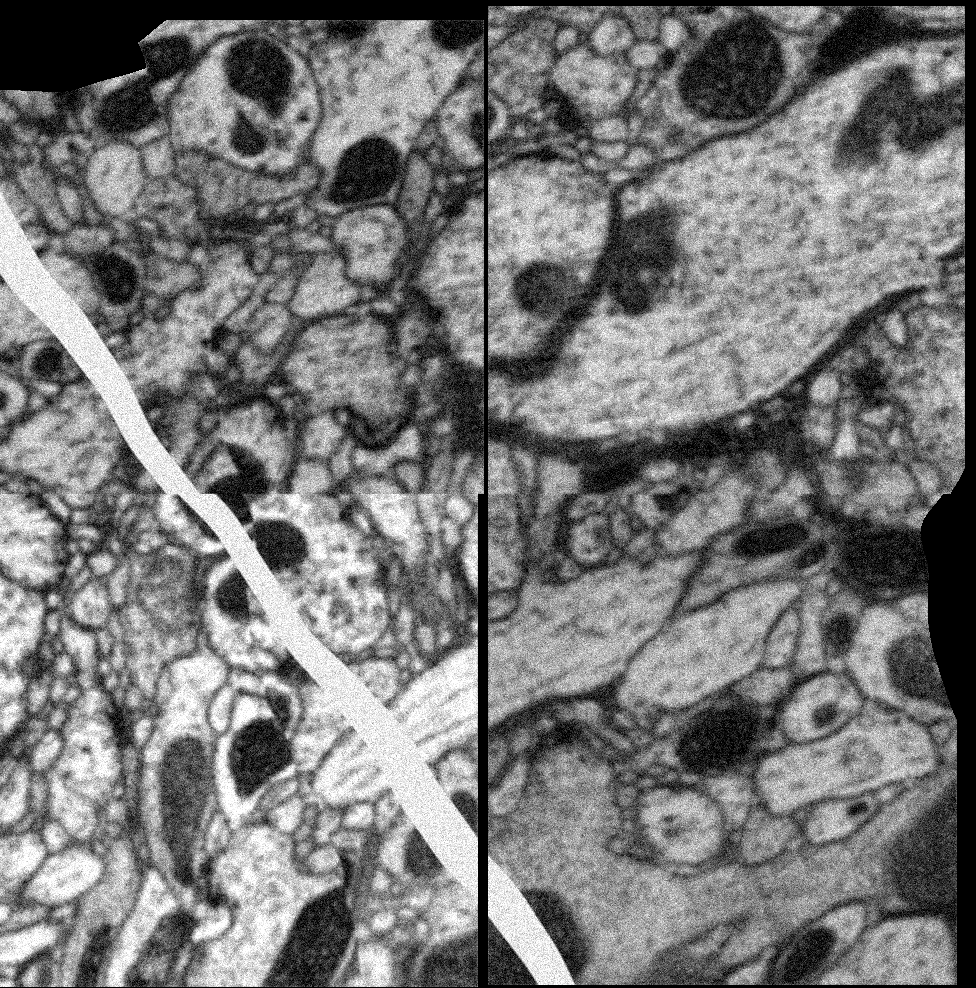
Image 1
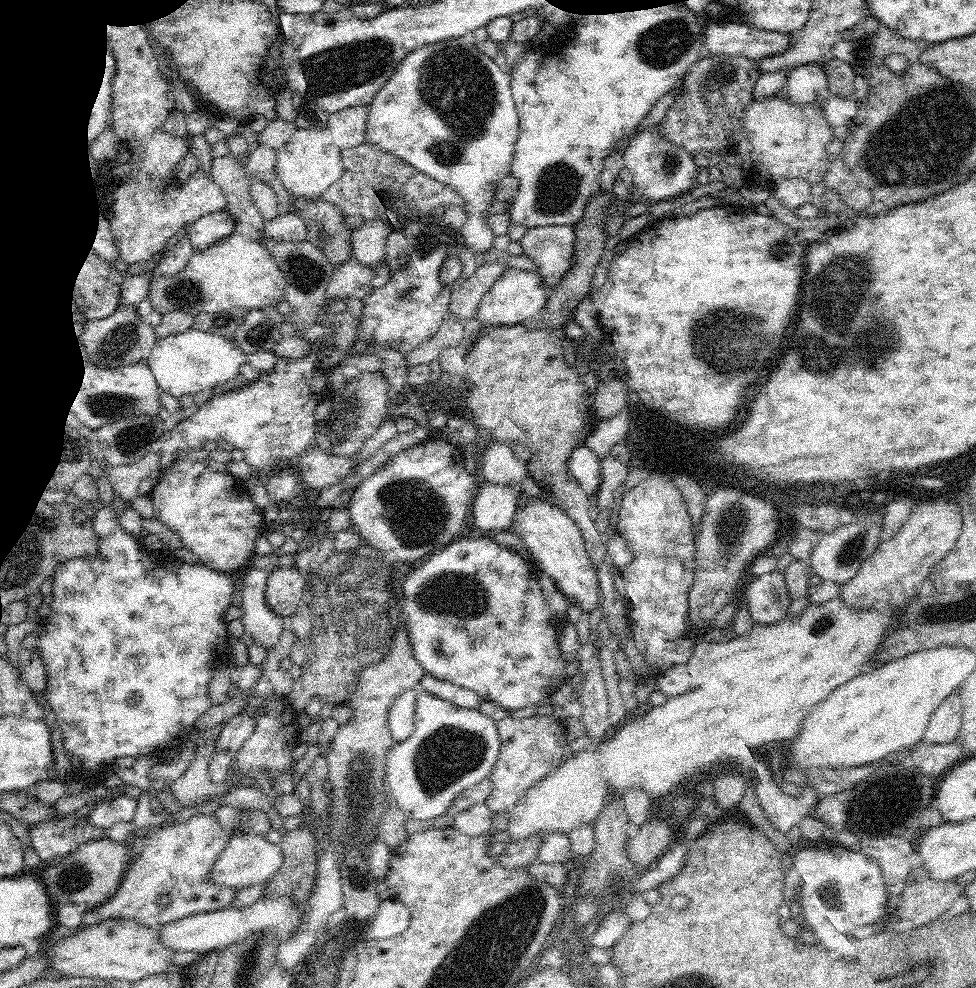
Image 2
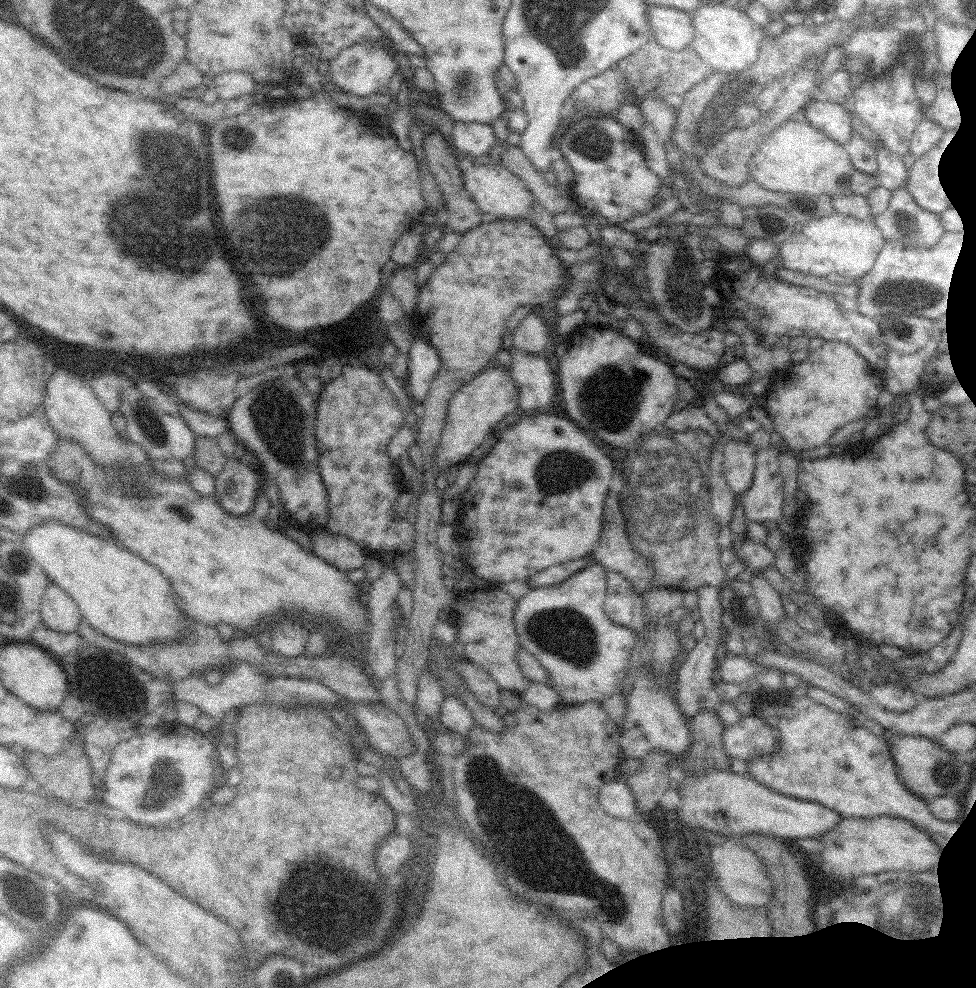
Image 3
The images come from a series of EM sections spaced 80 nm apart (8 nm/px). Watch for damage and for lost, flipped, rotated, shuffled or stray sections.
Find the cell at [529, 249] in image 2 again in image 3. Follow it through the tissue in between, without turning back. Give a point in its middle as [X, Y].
[474, 140]

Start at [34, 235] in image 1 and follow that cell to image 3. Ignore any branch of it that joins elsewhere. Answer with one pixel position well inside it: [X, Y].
[831, 119]

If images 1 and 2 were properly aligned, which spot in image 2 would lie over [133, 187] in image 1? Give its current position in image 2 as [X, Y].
[324, 183]

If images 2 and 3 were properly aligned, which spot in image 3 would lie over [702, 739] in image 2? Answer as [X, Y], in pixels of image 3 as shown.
[317, 611]

